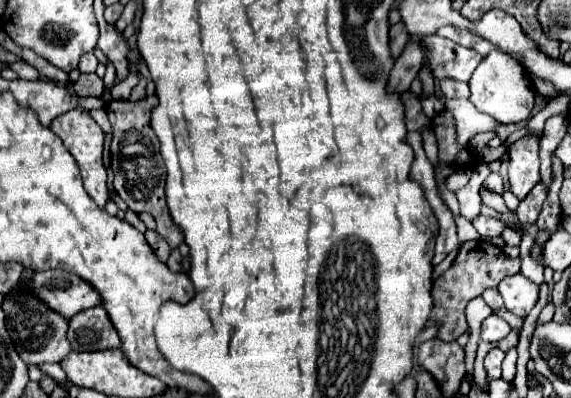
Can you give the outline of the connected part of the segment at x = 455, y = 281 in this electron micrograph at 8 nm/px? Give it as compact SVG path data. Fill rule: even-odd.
M467 241L461 243L459 255L453 261L451 269L447 269L433 285L433 309L431 309L431 321L437 323L439 331L437 337L443 341L455 341L459 335L469 331L469 325L465 321L465 307L471 299L483 295L485 289L497 287L499 281L507 275L513 275L521 269L519 259L511 259L503 253L503 249L491 245L489 241Z

